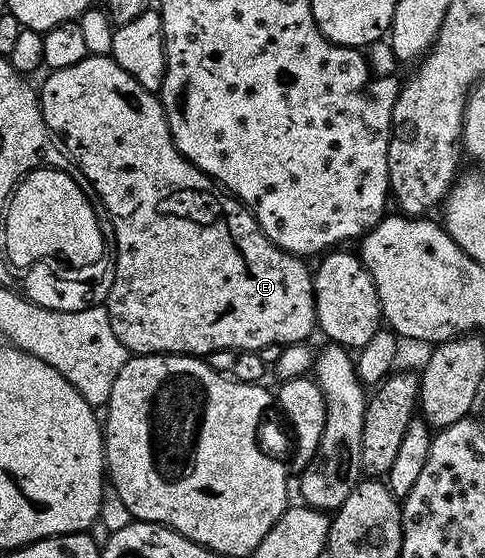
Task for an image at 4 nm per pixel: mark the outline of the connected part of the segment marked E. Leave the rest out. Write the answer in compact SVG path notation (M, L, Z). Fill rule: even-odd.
M88 55L85 59L81 59L81 63L73 63L73 67L61 67L60 69L50 70L46 74L48 77L43 81L43 89L38 90L39 94L39 106L43 112L43 118L47 124L48 129L56 138L63 137L63 145L67 148L69 156L75 160L75 165L81 172L87 176L89 184L95 188L95 193L100 197L102 208L107 209L109 216L111 217L111 228L113 230L113 256L115 262L115 274L113 275L112 287L108 291L107 298L105 300L105 308L107 310L107 322L113 327L113 335L117 335L117 339L127 348L132 354L142 355L145 353L182 353L184 355L206 355L213 351L221 351L222 349L249 349L252 351L260 351L265 347L269 347L270 344L285 345L297 345L308 340L307 336L312 332L313 334L317 329L317 322L315 320L315 283L313 280L312 270L307 269L308 262L304 258L295 256L294 253L286 253L283 249L278 249L272 241L270 241L265 234L263 234L263 228L255 222L255 217L251 213L250 209L239 200L238 197L227 192L226 189L220 187L216 181L209 175L205 175L200 171L194 163L187 161L181 155L181 151L177 151L177 147L173 143L173 135L169 131L169 123L167 122L167 116L163 113L162 100L152 90L141 87L141 83L137 83L137 79L133 79L133 75L129 75L129 71L125 71L120 65L114 61L112 57L108 56L92 56Z

